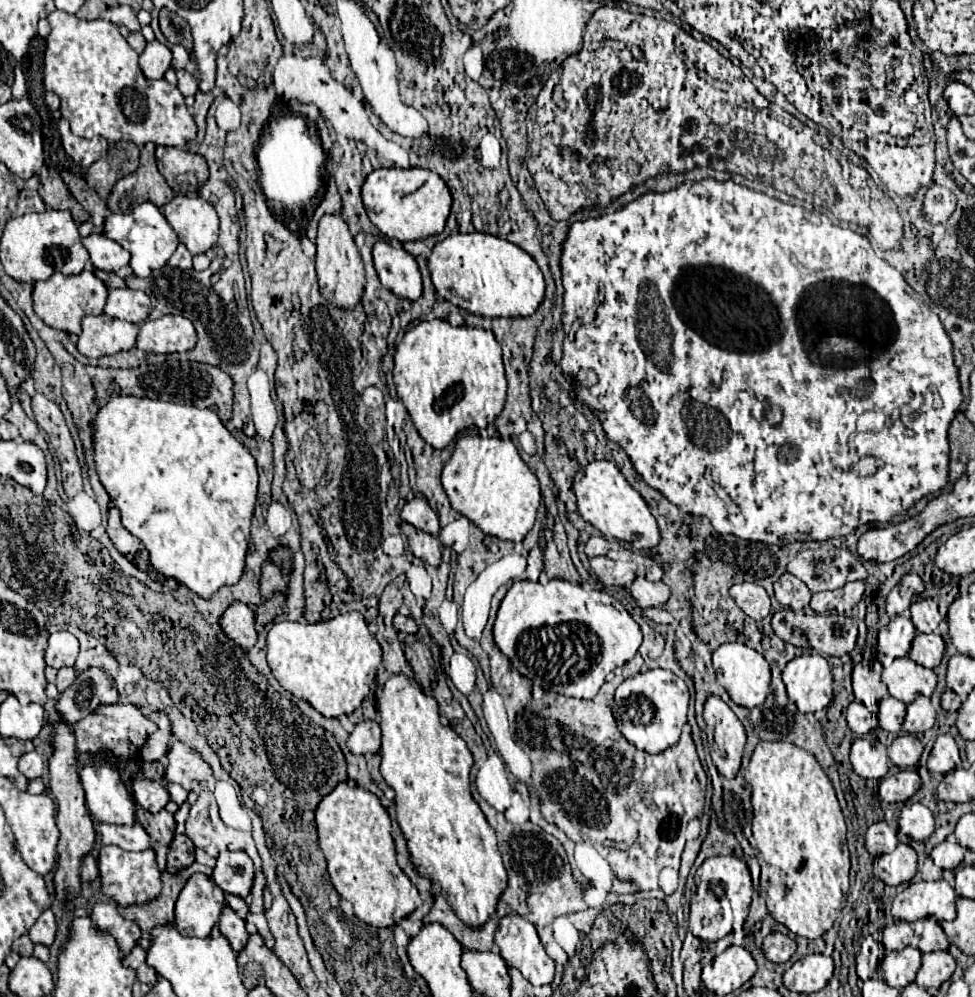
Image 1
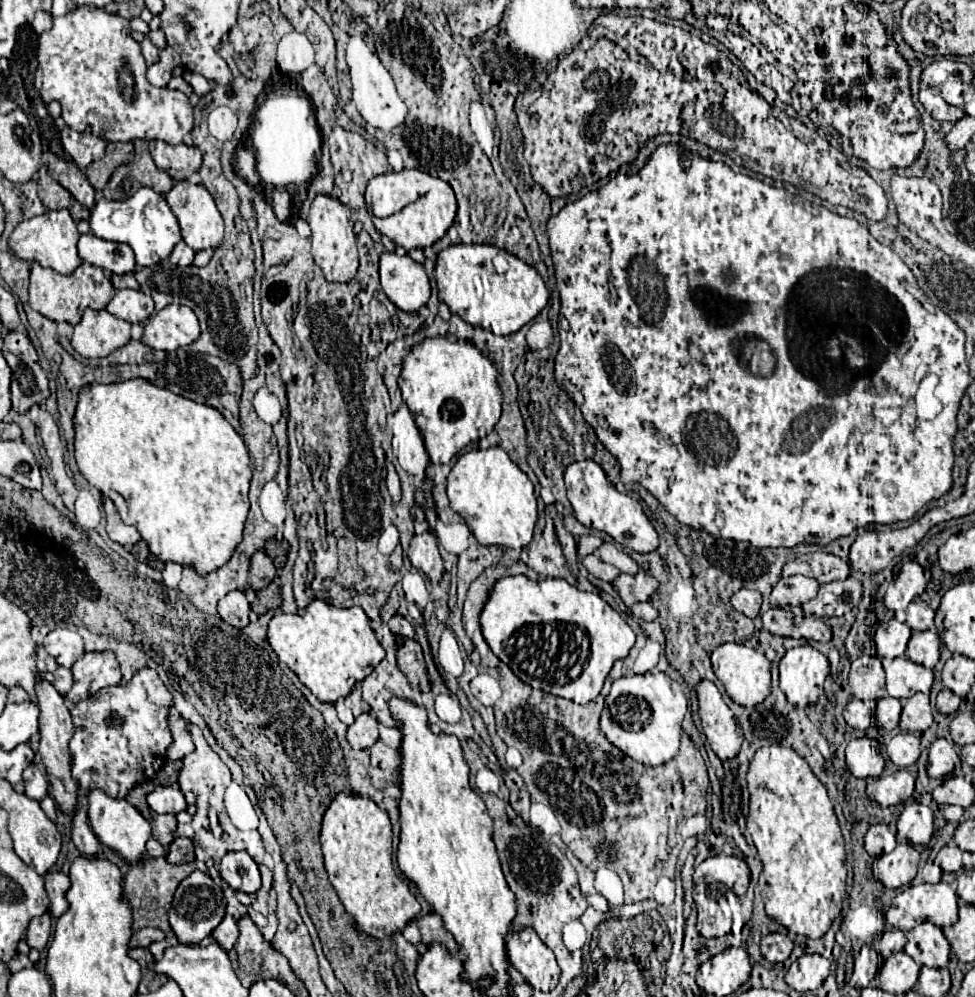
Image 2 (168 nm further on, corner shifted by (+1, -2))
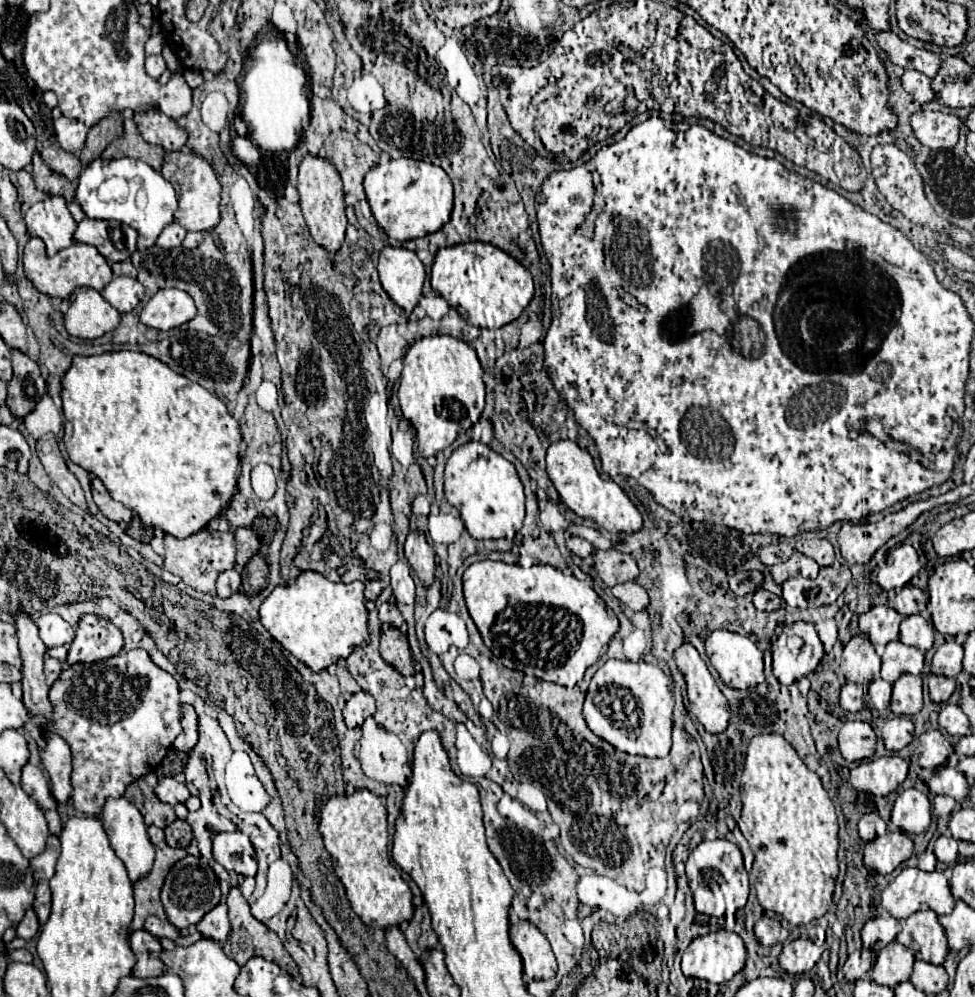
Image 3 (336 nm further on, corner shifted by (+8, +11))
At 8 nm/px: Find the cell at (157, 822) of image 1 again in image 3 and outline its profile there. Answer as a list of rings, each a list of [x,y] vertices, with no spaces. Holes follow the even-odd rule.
[[[155,773],[143,775],[127,789],[127,799],[133,801],[133,805],[141,811],[143,819],[149,825],[155,825],[155,827],[163,829],[175,819],[175,813],[173,813],[171,805],[161,803],[155,797],[155,785],[157,785],[157,775]]]

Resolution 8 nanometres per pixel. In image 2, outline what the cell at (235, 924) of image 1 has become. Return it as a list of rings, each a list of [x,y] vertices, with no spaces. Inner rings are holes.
[[[226,914],[224,920],[218,924],[218,928],[214,928],[212,936],[216,938],[216,942],[224,950],[230,950],[236,944],[236,940],[238,940],[238,924],[236,924],[236,920],[230,914]]]

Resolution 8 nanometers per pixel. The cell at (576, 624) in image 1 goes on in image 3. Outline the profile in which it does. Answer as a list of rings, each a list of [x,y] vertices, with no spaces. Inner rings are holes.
[[[477,561],[463,573],[463,593],[469,615],[475,621],[483,643],[505,667],[565,687],[573,687],[583,679],[585,669],[599,659],[605,645],[619,629],[615,613],[605,605],[591,585],[575,579],[573,575],[563,575],[551,565],[533,565],[525,569],[521,565],[507,565],[503,561]]]

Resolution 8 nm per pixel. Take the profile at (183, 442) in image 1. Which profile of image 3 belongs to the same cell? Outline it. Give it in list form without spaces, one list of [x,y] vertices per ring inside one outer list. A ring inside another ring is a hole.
[[[107,351],[101,355],[75,355],[71,361],[71,367],[67,369],[67,373],[63,375],[63,391],[61,391],[61,399],[63,399],[63,415],[65,415],[65,435],[63,435],[63,443],[67,447],[67,453],[71,457],[73,463],[81,465],[85,471],[97,475],[103,485],[107,487],[107,491],[111,493],[111,497],[115,501],[121,501],[123,505],[131,507],[145,525],[151,525],[155,529],[161,529],[163,533],[169,533],[173,537],[189,537],[193,533],[197,533],[199,529],[207,527],[211,519],[215,519],[229,503],[231,497],[235,493],[237,487],[237,469],[239,469],[239,445],[241,445],[241,431],[239,431],[239,423],[229,415],[225,403],[209,393],[207,389],[203,389],[199,383],[189,381],[187,377],[175,373],[169,365],[163,365],[163,361],[141,353],[141,351]]]

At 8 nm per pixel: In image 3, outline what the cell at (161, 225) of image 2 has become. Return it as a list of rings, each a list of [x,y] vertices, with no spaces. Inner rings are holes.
[[[97,157],[79,175],[75,201],[81,205],[89,219],[115,219],[127,223],[139,233],[139,245],[155,245],[159,233],[173,221],[177,209],[177,197],[169,181],[147,163],[131,157],[105,161]]]

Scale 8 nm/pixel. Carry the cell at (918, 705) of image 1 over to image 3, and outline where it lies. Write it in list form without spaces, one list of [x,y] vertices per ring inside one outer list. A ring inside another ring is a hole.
[[[903,675],[893,683],[891,711],[895,715],[915,715],[923,707],[921,695],[921,677],[919,675]]]

